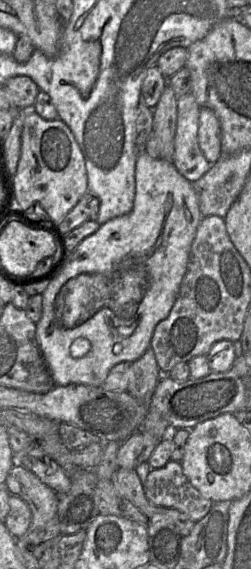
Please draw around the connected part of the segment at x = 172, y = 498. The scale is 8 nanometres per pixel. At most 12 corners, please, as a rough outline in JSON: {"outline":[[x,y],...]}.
{"outline":[[178,461],[151,469],[144,491],[152,504],[194,522],[214,505]]}

